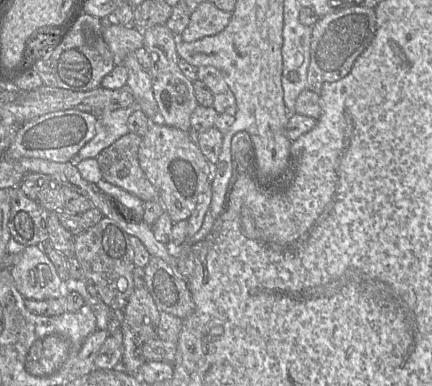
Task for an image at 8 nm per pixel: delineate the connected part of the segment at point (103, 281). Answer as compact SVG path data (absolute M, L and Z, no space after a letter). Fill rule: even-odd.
M105 216L96 225L75 236L75 256L83 268L86 280L91 281L95 285L99 297L115 311L124 310L135 289L133 270L136 265L134 264L134 251L129 237L130 234L116 221Z

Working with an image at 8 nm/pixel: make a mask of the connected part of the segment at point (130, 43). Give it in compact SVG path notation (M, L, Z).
M104 25L103 38L113 54L115 66L123 64L125 57L144 46L143 32L134 26Z

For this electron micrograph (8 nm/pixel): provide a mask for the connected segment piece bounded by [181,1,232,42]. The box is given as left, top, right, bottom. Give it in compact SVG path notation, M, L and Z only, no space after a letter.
M204 1L190 16L190 21L181 34L185 42L194 42L222 32L229 24L232 13L218 9L209 1Z

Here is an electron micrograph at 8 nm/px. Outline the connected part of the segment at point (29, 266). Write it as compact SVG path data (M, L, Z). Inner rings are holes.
M27 246L20 260L9 269L15 286L25 299L38 301L67 297L65 282L58 276L41 246Z

